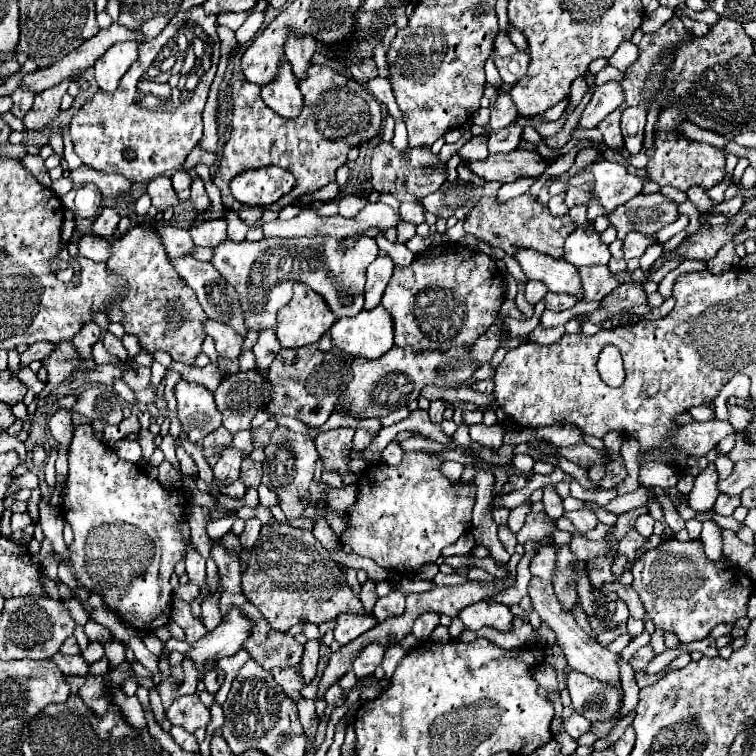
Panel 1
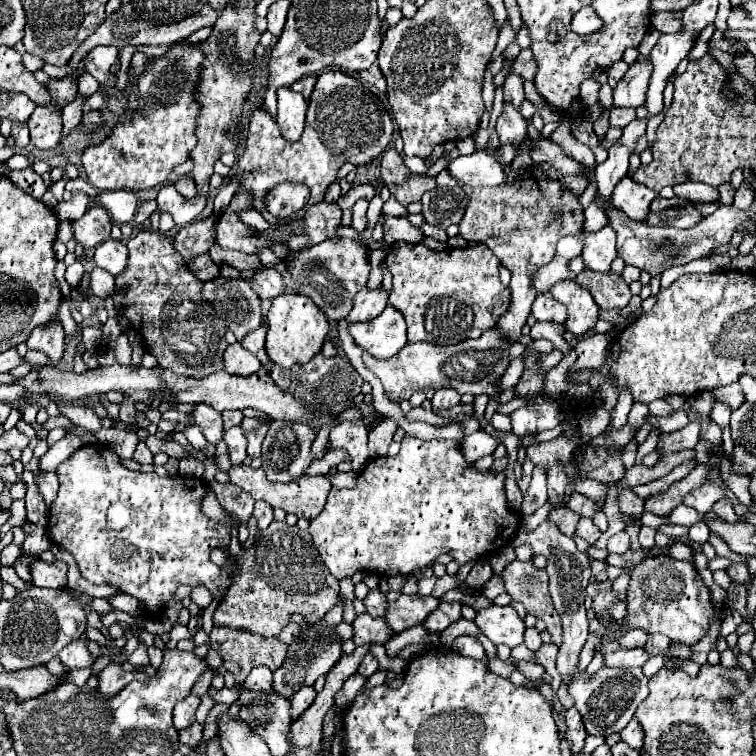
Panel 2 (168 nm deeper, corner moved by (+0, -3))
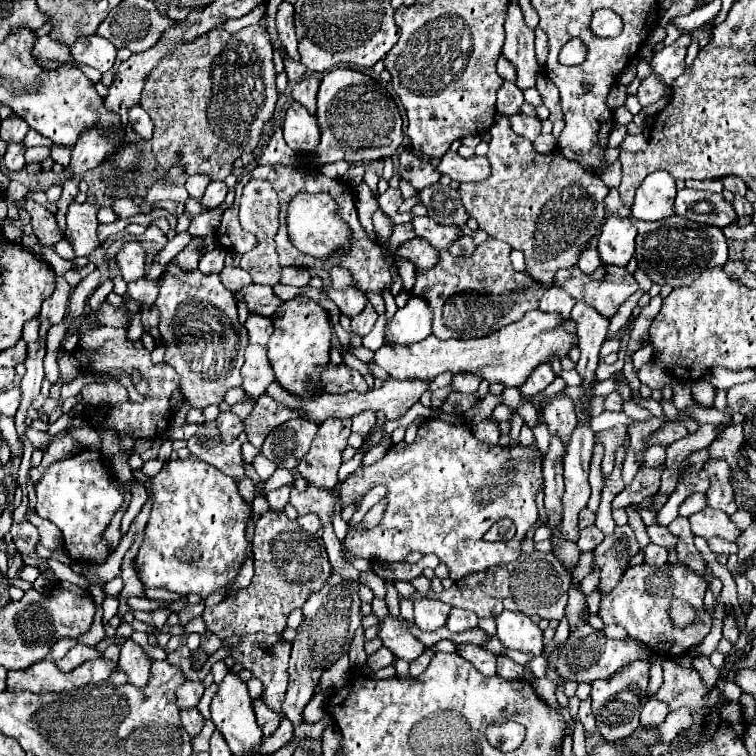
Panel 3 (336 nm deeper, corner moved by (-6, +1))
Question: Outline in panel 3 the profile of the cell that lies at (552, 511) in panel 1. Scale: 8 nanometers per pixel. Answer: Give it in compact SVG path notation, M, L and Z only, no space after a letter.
M558 394L546 408L544 408L544 418L548 422L550 432L556 432L562 436L564 444L570 440L570 432L574 430L574 426L578 422L574 422L576 418L576 410L574 410L574 402L568 396Z

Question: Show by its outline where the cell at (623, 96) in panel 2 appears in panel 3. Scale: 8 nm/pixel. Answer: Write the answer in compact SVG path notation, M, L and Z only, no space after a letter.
M684 32L672 46L666 46L664 50L656 52L652 58L652 72L658 74L666 84L672 84L686 70L684 58L690 42L692 42L692 34Z

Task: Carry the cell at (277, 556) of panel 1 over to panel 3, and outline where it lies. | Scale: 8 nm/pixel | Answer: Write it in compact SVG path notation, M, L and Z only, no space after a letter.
M274 512L262 514L260 520L256 522L254 568L256 568L256 574L254 574L250 586L246 586L244 590L238 590L238 592L230 594L220 604L210 606L210 608L204 610L202 618L206 622L206 630L208 632L216 634L218 638L244 636L244 634L256 634L256 632L278 634L278 632L282 632L286 628L288 614L294 608L300 608L312 592L318 592L322 588L322 584L328 580L330 572L332 572L322 538L316 536L316 534L308 534L306 530L302 530L302 526L296 520L290 520L286 514L274 514Z

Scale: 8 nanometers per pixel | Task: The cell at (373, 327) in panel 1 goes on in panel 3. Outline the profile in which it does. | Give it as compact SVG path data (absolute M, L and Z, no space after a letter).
M410 296L408 304L400 310L396 310L394 318L386 324L386 338L392 340L394 346L410 346L414 342L420 342L424 338L428 338L432 334L432 314L430 314L430 306L424 298L418 296Z

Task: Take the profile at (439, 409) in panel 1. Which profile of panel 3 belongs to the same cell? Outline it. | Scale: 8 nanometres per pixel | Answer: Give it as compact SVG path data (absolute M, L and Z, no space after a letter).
M456 374L452 386L454 386L456 392L468 392L468 394L474 394L474 392L478 390L480 382L482 382L482 378L478 378L476 374Z

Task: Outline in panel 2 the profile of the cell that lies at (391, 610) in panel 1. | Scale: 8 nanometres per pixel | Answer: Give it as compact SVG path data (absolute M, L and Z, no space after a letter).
M402 594L398 600L388 604L386 616L384 620L388 622L388 626L392 626L394 632L402 632L406 628L412 628L416 624L422 624L424 618L436 610L436 606L440 604L440 600L436 600L434 596L406 596Z

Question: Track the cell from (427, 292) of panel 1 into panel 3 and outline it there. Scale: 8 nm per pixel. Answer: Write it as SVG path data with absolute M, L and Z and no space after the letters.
M490 238L482 244L478 244L474 256L468 256L468 258L456 258L448 250L442 250L438 266L416 274L416 286L412 292L428 300L432 314L434 314L434 334L440 340L482 338L486 334L500 330L502 326L518 322L526 312L538 308L538 302L540 302L542 294L546 292L546 288L540 282L536 282L534 278L530 278L530 274L516 272L510 262L510 252L512 252L512 248L506 242Z

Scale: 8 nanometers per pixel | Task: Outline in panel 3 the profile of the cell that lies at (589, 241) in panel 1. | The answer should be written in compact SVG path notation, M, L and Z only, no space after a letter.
M616 214L608 216L598 240L598 252L602 262L626 266L634 256L634 240L636 226L632 224L630 218L618 218Z

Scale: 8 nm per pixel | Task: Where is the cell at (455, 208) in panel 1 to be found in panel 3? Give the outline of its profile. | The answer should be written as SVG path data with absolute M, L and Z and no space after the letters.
M432 184L420 192L420 198L422 198L422 204L428 208L428 216L436 224L464 226L470 218L462 206L458 190L452 190L450 186Z

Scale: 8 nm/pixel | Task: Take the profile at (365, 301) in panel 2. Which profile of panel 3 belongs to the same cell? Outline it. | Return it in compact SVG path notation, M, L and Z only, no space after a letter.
M368 304L368 306L364 308L364 312L360 312L358 316L354 316L354 318L352 318L352 334L354 334L354 336L364 338L364 336L372 330L372 326L374 326L376 318L378 318L376 310Z

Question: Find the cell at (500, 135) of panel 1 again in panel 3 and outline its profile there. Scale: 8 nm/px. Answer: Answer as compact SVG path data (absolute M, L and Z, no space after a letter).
M504 82L504 86L498 90L498 102L496 102L496 110L500 114L512 116L520 110L520 106L524 104L522 98L522 90L514 84L514 82Z

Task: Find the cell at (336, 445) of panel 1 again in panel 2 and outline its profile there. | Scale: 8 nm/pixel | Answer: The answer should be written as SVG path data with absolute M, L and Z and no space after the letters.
M344 422L340 426L334 426L330 430L330 448L344 448L350 452L352 456L352 468L362 470L366 466L366 462L370 460L368 456L368 430L364 424L350 424Z

